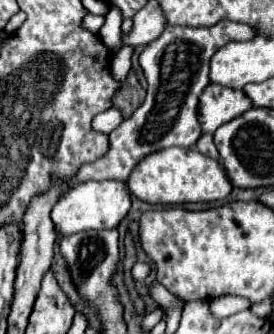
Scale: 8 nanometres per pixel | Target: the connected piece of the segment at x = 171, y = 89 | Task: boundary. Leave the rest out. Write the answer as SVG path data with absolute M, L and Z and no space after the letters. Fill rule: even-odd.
M221 20L213 26L185 28L185 26L167 26L163 34L145 46L139 54L139 66L147 78L147 96L143 104L125 118L117 130L109 134L109 152L93 164L85 164L75 178L67 184L71 190L77 184L87 180L127 180L139 160L147 154L169 146L191 148L201 136L201 124L197 120L199 96L209 84L209 60L211 56L231 40L251 40L257 32L253 26ZM169 114L177 114L169 118Z

